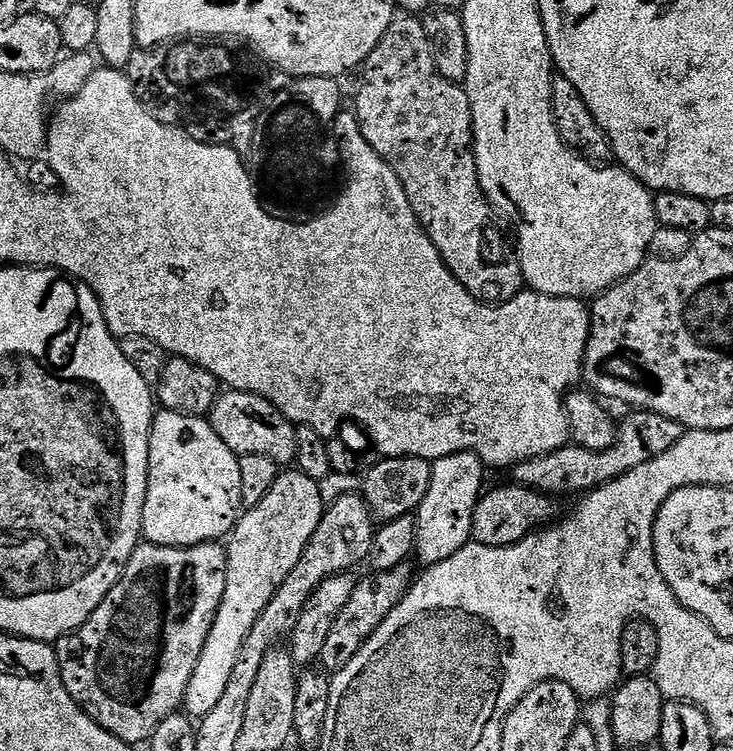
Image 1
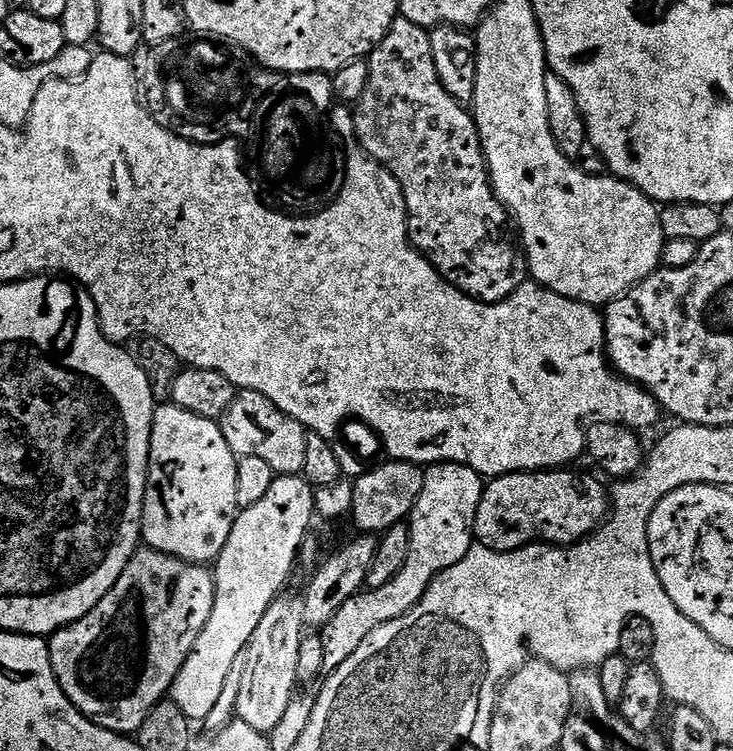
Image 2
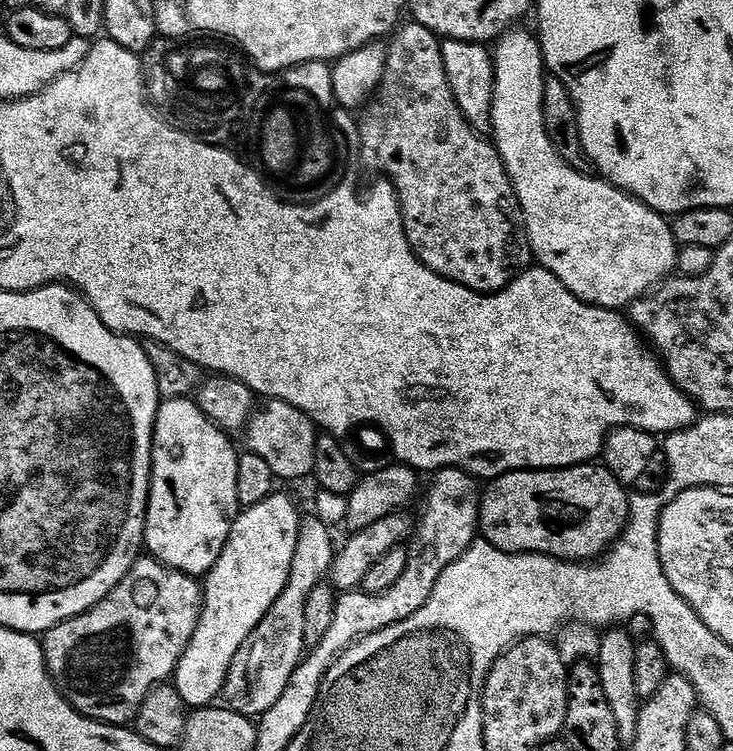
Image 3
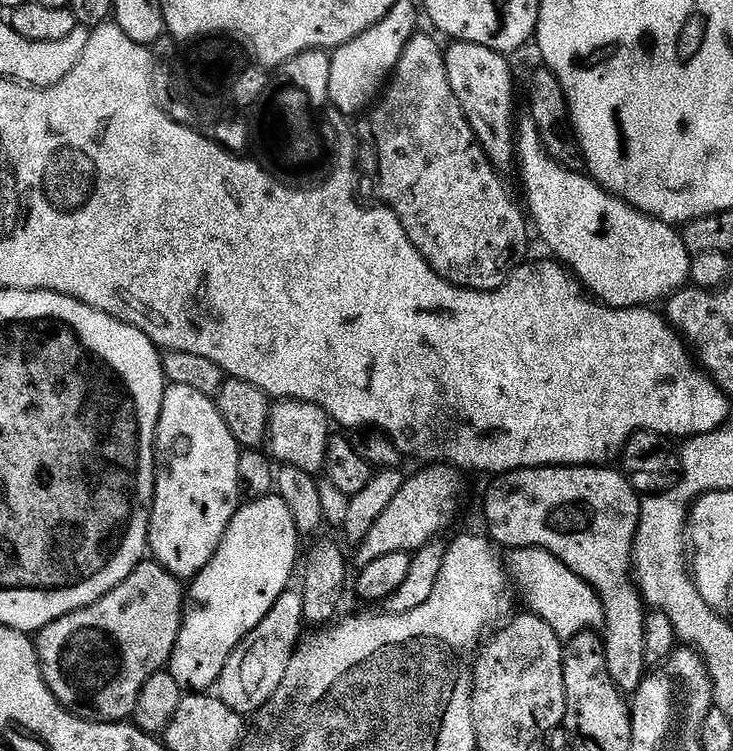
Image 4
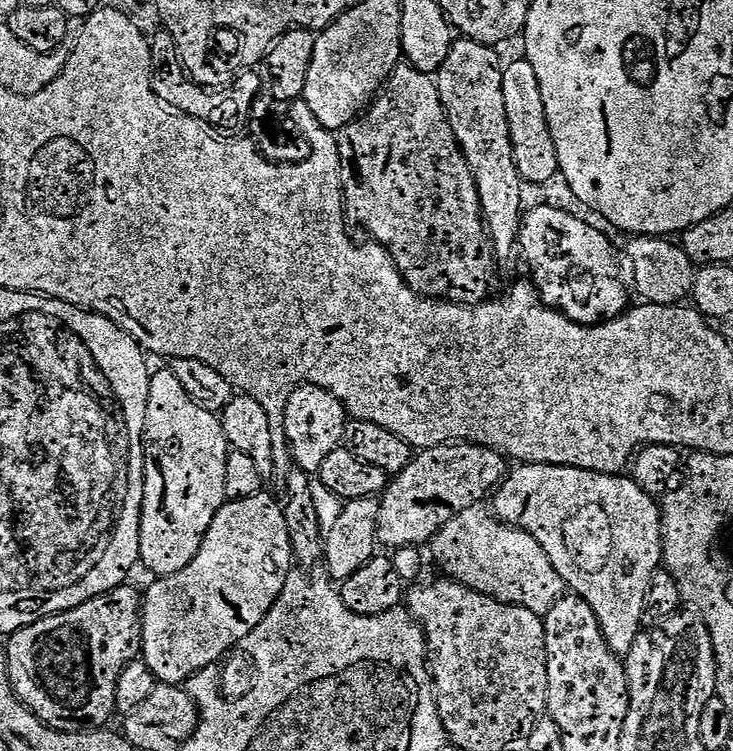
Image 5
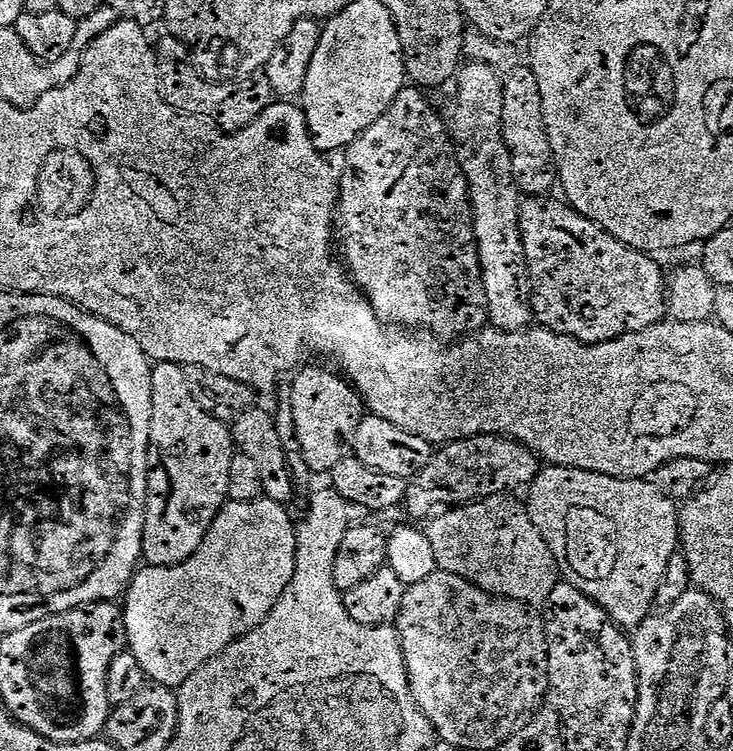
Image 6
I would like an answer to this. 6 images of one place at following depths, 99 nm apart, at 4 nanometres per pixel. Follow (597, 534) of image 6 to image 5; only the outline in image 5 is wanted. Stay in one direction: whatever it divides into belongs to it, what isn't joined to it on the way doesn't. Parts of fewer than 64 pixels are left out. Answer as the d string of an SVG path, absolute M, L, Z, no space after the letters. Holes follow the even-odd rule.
M552 468L549 480L544 480L532 493L528 496L528 501L524 504L524 513L518 520L519 527L529 532L531 536L538 542L538 546L542 546L542 550L546 550L546 554L550 558L550 562L554 566L554 570L558 570L558 574L563 578L565 585L575 595L583 598L590 606L590 610L594 610L594 614L600 623L600 629L604 631L606 642L610 646L610 650L617 656L627 657L631 647L634 646L635 639L640 636L643 624L643 612L646 606L647 595L650 594L654 581L658 574L656 571L662 568L662 512L658 507L657 501L651 495L644 492L643 489L636 484L632 478L621 478L620 476L607 476L606 474L598 474L597 472L587 472L581 468Z

